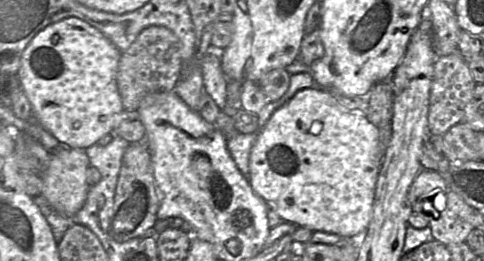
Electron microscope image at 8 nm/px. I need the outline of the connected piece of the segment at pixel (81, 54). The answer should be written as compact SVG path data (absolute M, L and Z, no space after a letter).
M68 17L39 31L24 49L17 76L32 108L33 118L62 145L85 150L111 133L124 108L117 87L117 70L121 52L98 29Z

